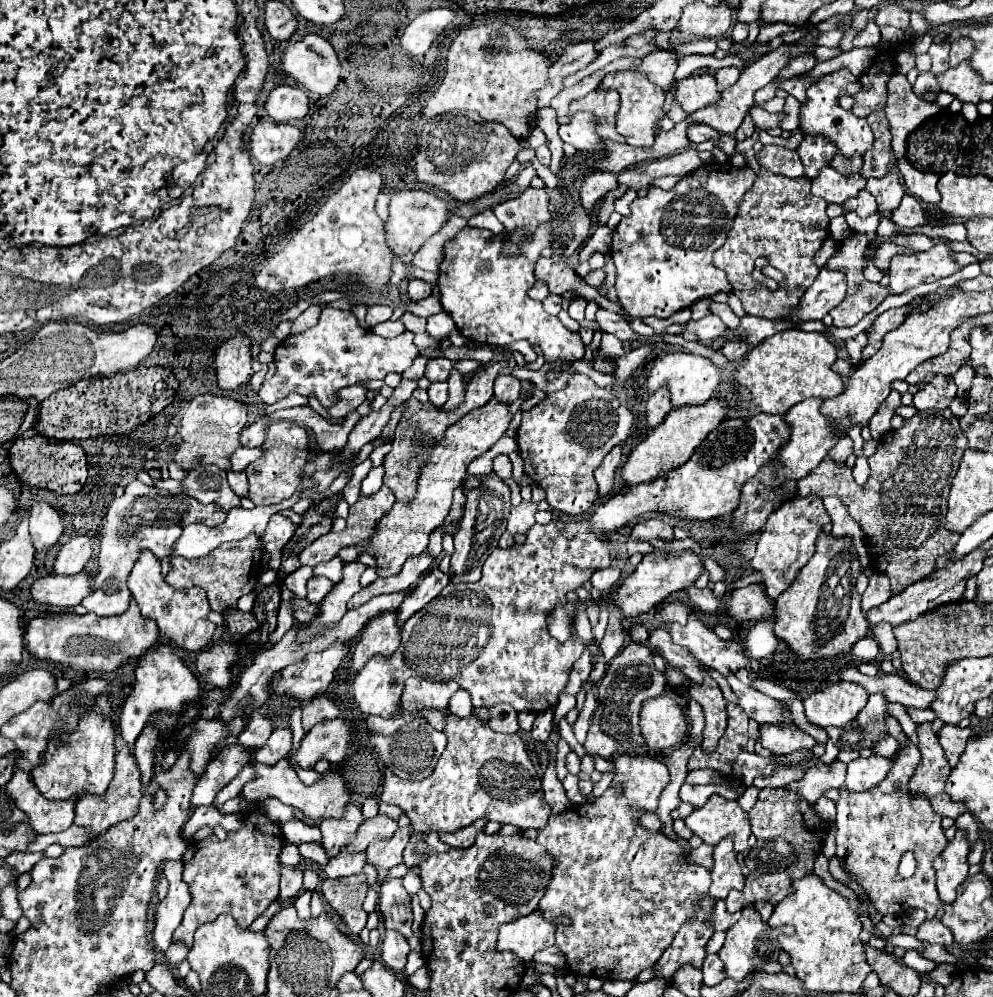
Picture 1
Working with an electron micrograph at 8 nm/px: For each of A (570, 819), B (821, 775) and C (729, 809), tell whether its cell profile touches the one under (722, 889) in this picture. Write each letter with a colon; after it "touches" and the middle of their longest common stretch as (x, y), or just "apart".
A: touches (710, 885)
B: apart
C: touches (731, 839)

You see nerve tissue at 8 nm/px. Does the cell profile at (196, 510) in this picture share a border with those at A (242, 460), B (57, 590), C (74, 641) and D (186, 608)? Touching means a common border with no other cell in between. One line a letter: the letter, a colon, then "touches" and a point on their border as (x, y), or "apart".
A: apart
B: touches (91, 587)
C: touches (111, 615)
D: touches (134, 563)

